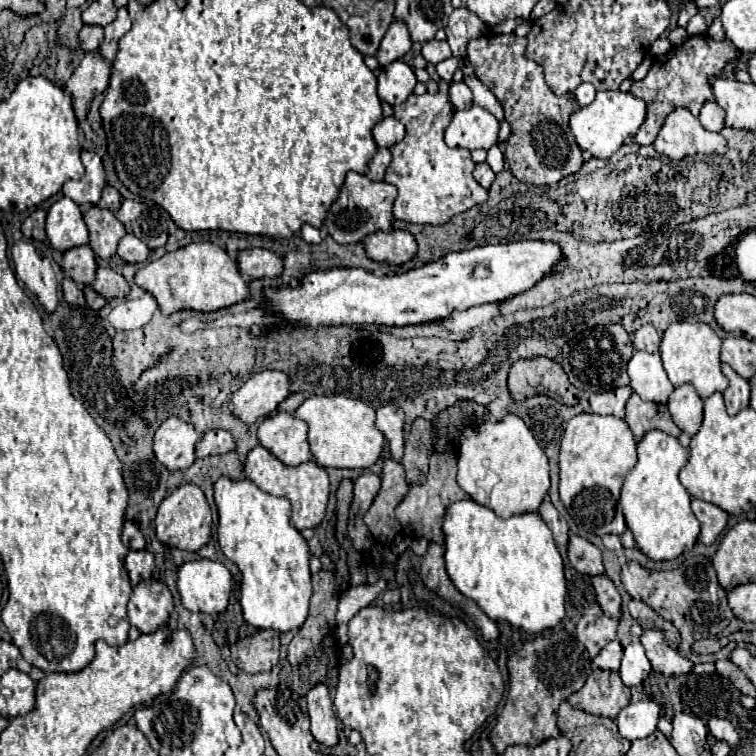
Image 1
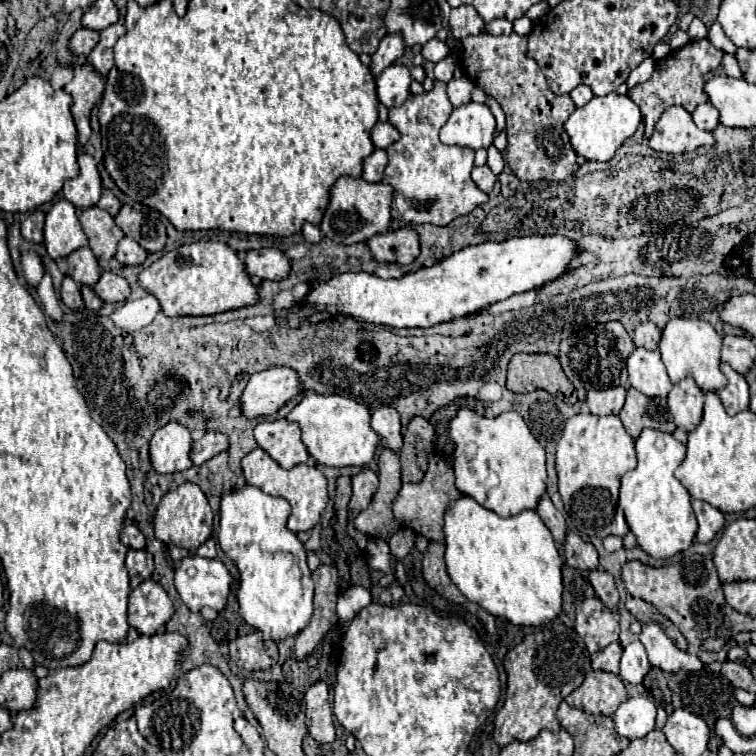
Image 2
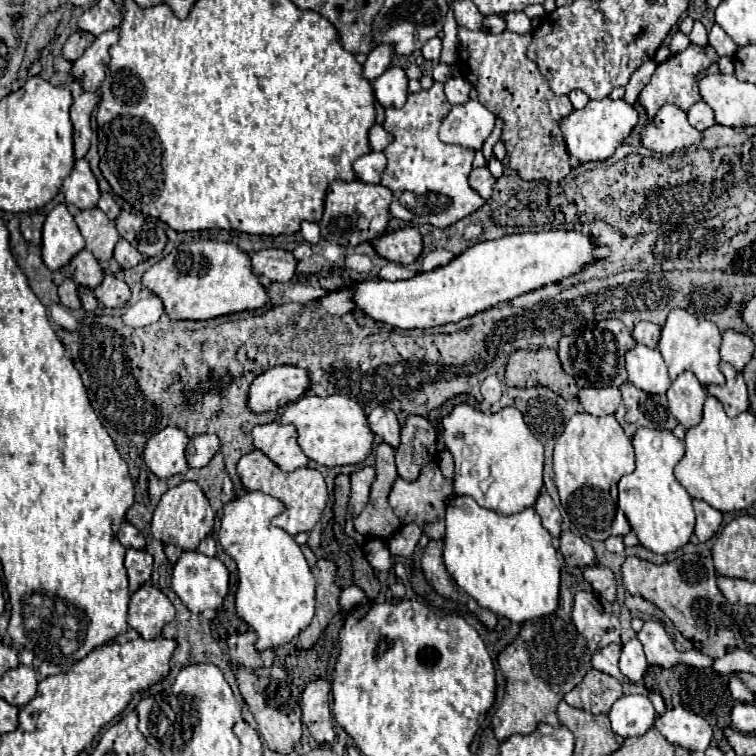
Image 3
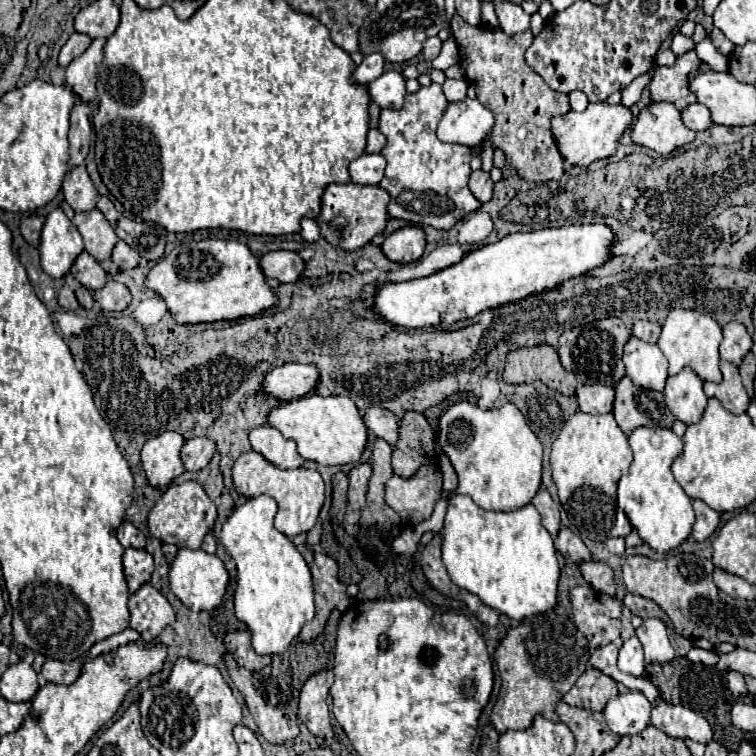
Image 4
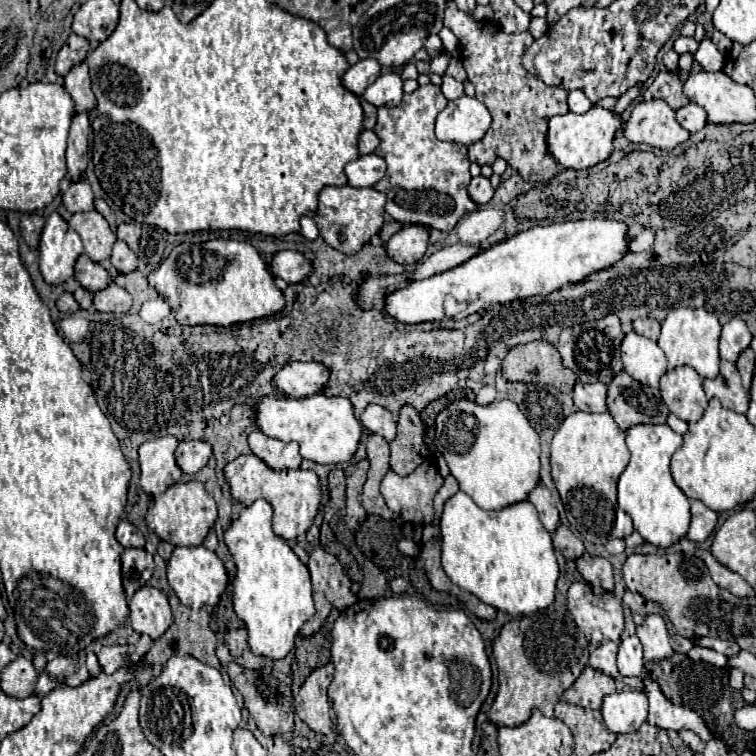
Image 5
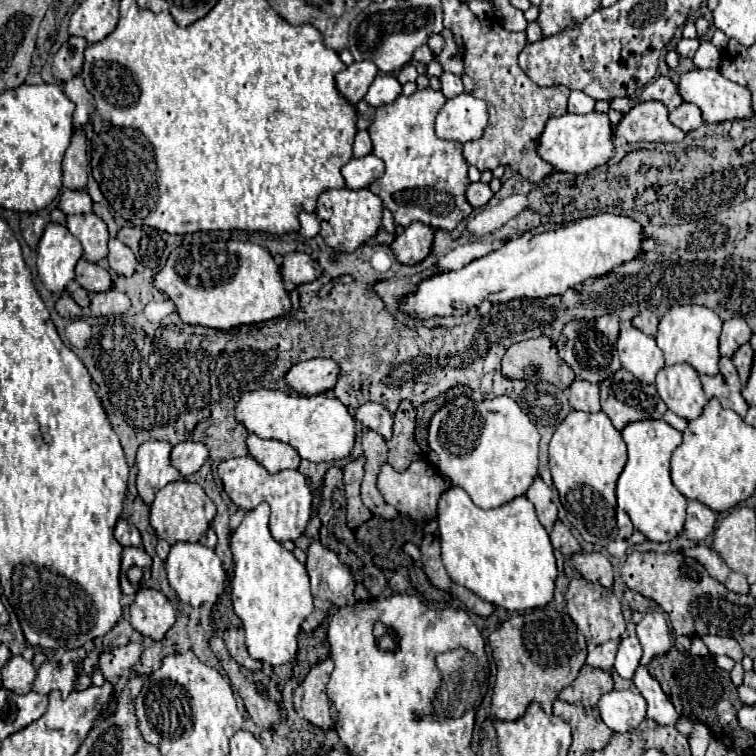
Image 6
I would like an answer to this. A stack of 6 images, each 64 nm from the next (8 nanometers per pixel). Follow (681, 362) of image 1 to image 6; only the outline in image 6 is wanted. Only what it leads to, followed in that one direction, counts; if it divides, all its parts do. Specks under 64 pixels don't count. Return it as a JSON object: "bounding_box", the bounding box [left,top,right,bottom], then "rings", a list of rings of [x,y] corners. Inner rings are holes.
{"bounding_box":[656,306,722,376],"rings":[[[672,306],[664,314],[658,326],[656,342],[666,356],[666,366],[686,362],[698,374],[714,376],[718,372],[718,360],[720,360],[720,352],[718,352],[720,330],[722,330],[722,320],[716,316],[714,310],[706,306]]]}

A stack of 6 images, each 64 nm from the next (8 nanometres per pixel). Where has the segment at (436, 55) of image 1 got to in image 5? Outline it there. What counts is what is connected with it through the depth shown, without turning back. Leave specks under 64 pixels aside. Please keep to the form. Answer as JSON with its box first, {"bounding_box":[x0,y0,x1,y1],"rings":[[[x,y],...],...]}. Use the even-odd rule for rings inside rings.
{"bounding_box":[424,34,442,58],"rings":[[[434,34],[434,36],[428,36],[424,48],[426,48],[426,52],[428,52],[430,58],[436,58],[436,56],[442,52],[442,40],[440,40],[436,34]]]}

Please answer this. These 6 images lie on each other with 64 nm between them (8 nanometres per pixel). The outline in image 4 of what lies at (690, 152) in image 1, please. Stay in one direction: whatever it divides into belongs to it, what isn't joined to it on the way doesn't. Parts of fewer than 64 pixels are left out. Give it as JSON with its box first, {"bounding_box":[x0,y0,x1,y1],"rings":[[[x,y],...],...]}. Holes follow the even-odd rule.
{"bounding_box":[632,102,696,156],"rings":[[[668,102],[648,104],[640,110],[632,126],[632,140],[660,156],[668,156],[674,148],[692,142],[694,136],[696,132],[684,126],[680,110]]]}

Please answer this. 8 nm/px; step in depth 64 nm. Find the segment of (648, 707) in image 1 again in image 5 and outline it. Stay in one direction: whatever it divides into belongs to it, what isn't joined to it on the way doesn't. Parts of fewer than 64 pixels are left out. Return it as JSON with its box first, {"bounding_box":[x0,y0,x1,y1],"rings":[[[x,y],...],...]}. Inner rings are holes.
{"bounding_box":[602,690,648,734],"rings":[[[640,690],[616,692],[604,698],[602,716],[610,732],[628,734],[636,732],[648,716],[648,698]]]}

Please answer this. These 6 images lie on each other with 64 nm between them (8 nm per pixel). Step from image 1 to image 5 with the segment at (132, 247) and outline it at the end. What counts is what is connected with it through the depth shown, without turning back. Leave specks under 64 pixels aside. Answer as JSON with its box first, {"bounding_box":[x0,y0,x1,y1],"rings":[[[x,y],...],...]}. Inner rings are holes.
{"bounding_box":[110,240,138,274],"rings":[[[116,240],[112,256],[110,256],[112,266],[120,272],[120,274],[128,274],[132,270],[136,270],[138,266],[138,256],[128,248],[128,244],[124,244],[122,240]]]}

